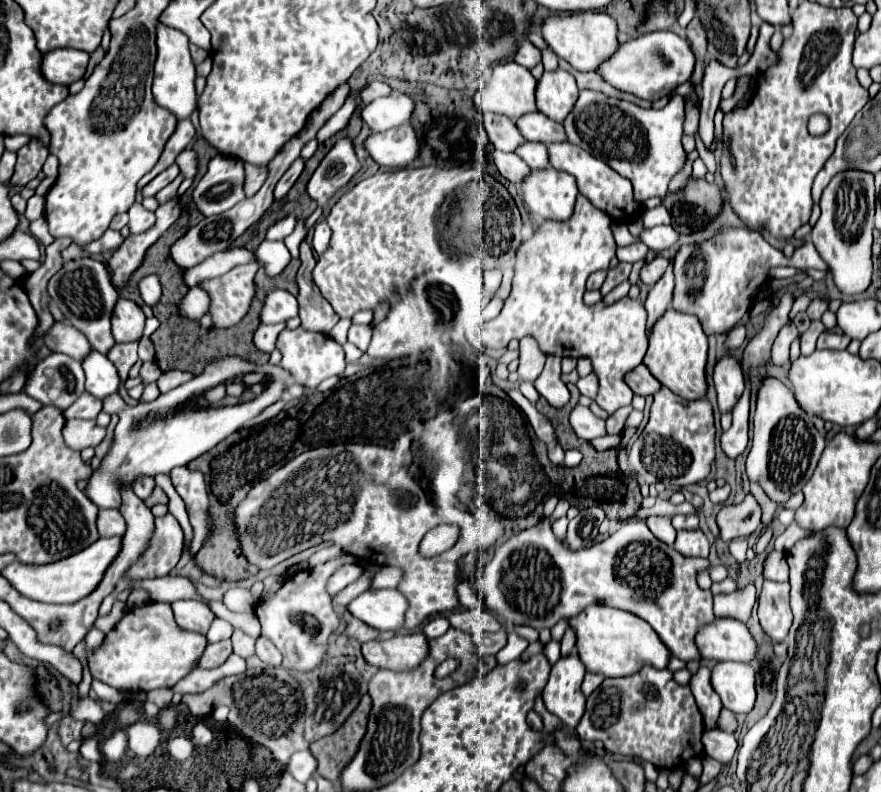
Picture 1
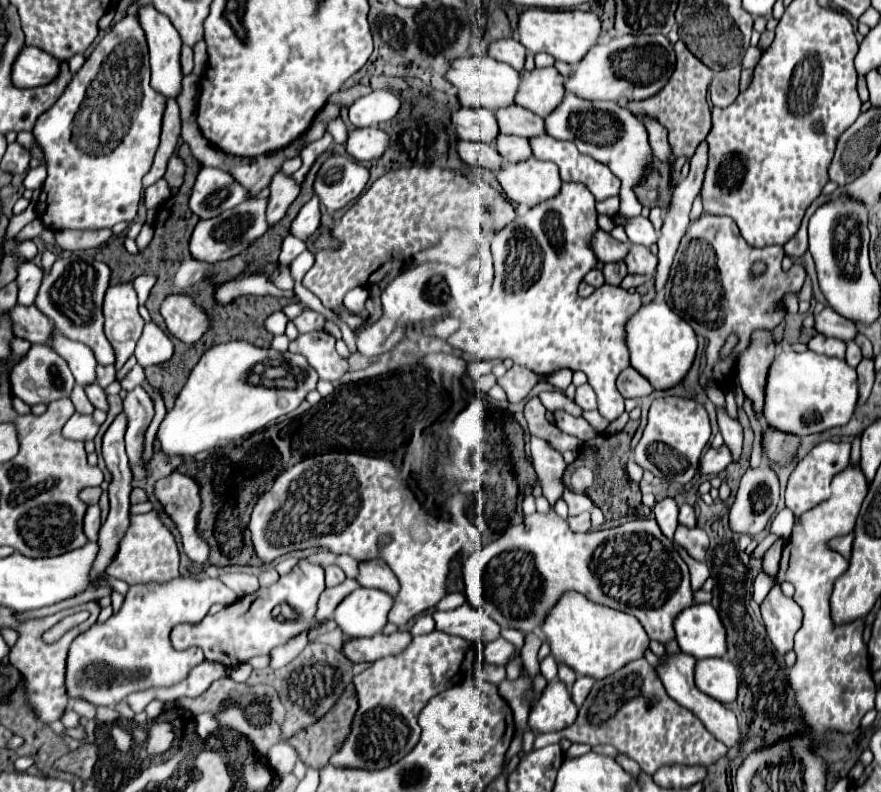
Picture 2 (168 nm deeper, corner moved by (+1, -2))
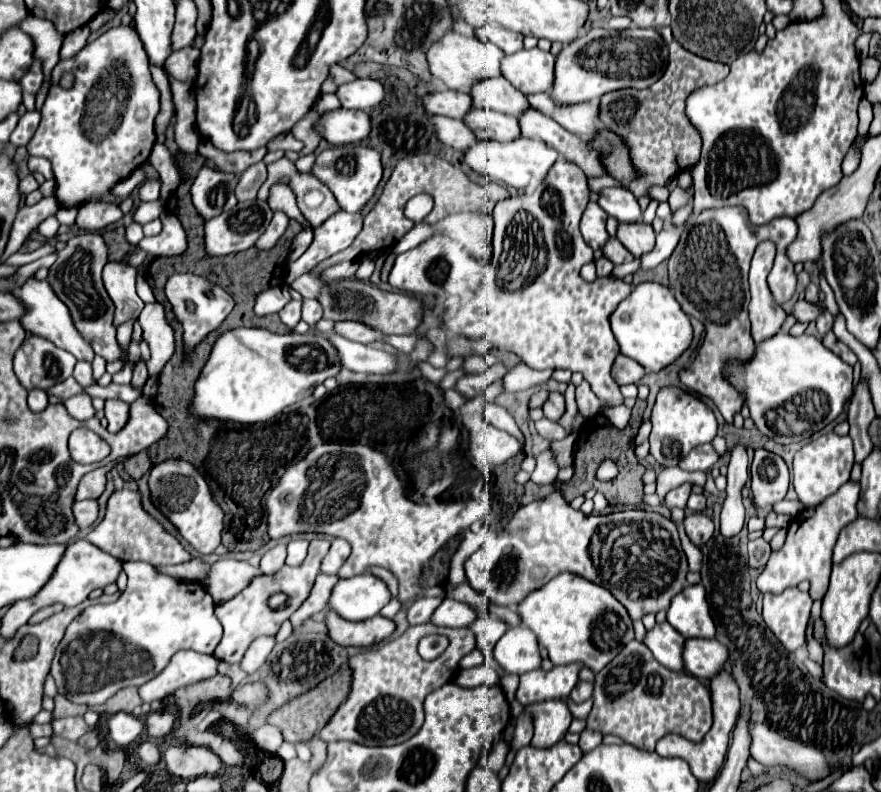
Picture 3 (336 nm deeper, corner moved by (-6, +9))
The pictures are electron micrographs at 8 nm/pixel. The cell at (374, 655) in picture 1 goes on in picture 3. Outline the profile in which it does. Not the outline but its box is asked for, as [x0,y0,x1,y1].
[326,610,396,648]

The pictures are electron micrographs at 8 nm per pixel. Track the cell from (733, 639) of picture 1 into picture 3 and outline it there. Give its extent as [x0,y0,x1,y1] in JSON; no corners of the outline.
[668,584,716,638]

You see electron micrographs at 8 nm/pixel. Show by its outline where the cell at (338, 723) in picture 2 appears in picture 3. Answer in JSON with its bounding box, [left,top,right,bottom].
[268,664,352,744]

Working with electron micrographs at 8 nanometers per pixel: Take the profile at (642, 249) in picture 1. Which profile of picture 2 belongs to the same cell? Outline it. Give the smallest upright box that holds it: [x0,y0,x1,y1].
[591,229,627,263]

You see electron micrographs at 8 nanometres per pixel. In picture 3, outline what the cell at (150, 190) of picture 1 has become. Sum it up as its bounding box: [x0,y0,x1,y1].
[138,180,160,202]

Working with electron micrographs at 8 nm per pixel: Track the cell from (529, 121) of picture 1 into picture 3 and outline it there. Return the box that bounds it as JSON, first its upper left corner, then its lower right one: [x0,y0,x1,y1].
[470,78,530,118]

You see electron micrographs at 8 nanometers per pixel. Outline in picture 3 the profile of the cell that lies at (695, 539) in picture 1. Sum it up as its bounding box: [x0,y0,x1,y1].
[684,512,714,548]

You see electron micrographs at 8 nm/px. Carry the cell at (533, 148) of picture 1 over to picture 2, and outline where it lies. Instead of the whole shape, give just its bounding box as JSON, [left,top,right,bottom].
[495,133,531,163]

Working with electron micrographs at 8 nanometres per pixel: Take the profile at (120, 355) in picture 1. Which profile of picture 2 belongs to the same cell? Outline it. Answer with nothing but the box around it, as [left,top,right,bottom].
[97,365,115,387]

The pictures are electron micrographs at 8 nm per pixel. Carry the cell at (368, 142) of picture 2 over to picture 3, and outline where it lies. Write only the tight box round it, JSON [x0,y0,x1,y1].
[322,110,372,146]

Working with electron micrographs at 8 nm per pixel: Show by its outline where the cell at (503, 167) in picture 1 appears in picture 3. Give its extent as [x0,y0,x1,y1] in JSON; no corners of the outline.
[434,116,478,150]

